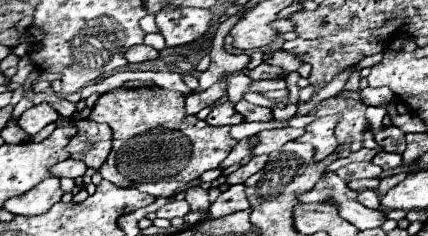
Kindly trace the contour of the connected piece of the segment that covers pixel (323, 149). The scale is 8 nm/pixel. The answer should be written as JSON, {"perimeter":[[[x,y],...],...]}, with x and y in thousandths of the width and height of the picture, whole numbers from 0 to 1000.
{"perimeter":[[[762,492],[762,500],[738,500],[729,525],[715,534],[715,568],[701,576],[692,602],[720,602],[734,619],[734,678],[757,678],[771,661],[790,602],[780,585],[780,534],[790,517],[790,492]]]}

